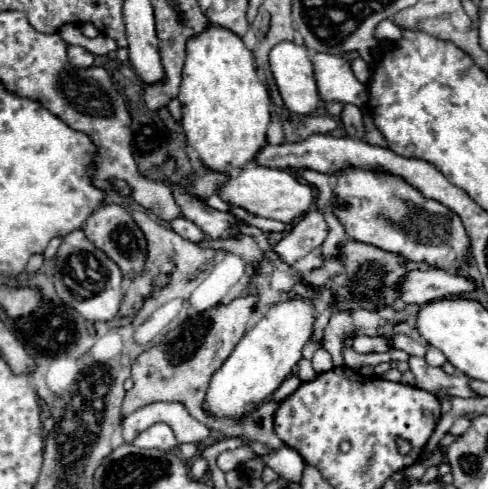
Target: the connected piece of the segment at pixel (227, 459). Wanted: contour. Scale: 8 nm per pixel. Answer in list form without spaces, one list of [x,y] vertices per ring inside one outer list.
[[[238,448],[238,450],[228,450],[228,452],[222,452],[216,460],[216,464],[220,466],[220,470],[224,472],[230,472],[230,470],[238,470],[246,464],[246,460],[250,460],[254,456],[254,452],[250,448]]]

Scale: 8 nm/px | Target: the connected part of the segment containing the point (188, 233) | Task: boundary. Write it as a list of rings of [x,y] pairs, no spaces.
[[[174,218],[174,220],[170,222],[170,226],[172,226],[180,236],[184,236],[184,238],[188,238],[188,240],[200,242],[200,240],[204,238],[204,232],[202,232],[196,224],[192,224],[190,220],[186,220],[186,218]]]

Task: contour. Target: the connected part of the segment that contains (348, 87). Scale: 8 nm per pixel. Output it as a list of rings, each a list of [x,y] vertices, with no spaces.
[[[314,52],[312,64],[322,100],[352,102],[358,108],[366,106],[368,88],[354,78],[350,64],[342,56],[328,52]]]

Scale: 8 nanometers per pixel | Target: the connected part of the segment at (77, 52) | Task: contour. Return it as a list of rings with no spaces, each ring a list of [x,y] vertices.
[[[68,46],[68,58],[80,68],[88,68],[94,64],[94,54],[82,46]]]

